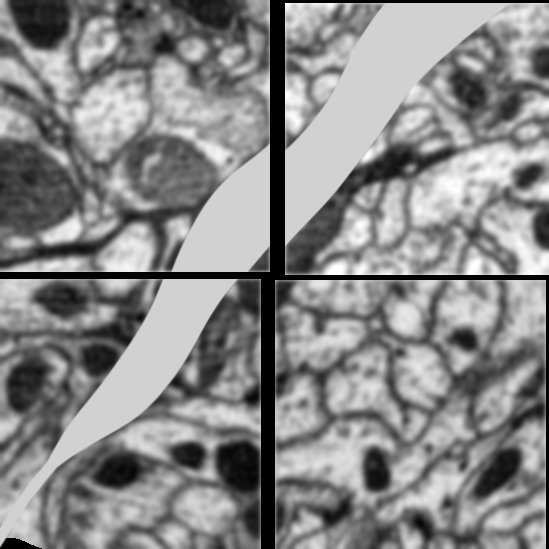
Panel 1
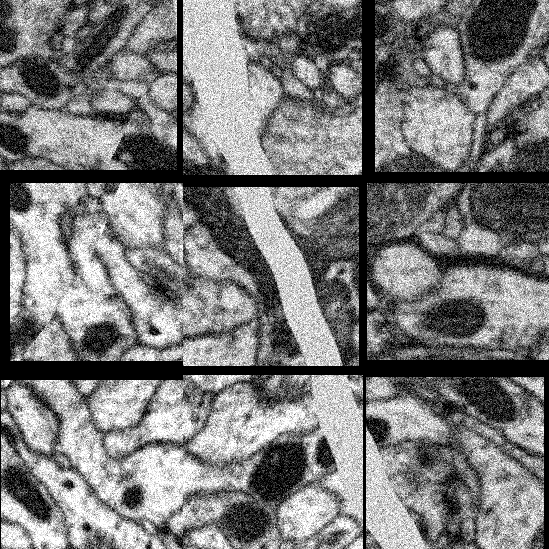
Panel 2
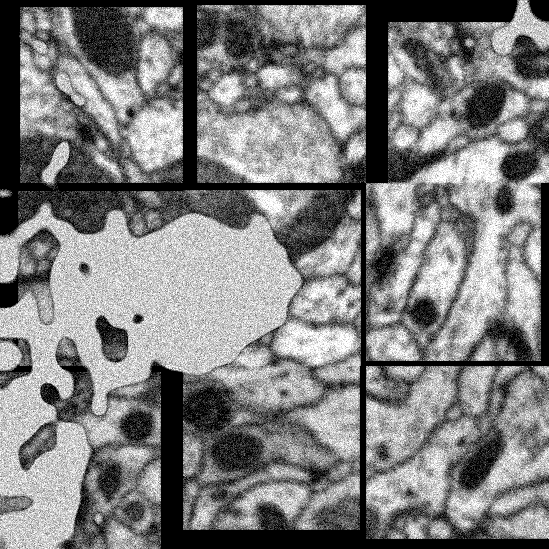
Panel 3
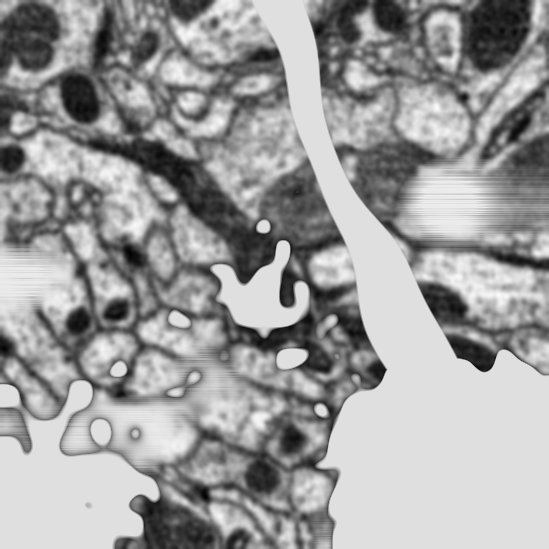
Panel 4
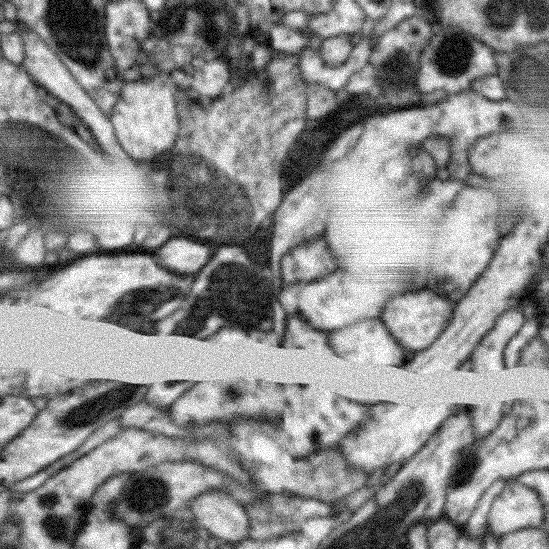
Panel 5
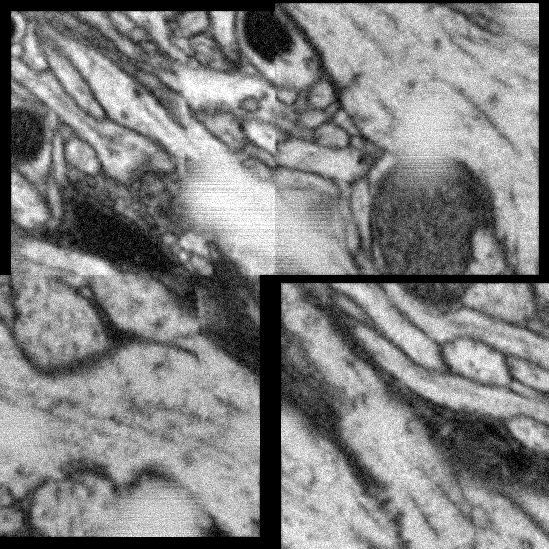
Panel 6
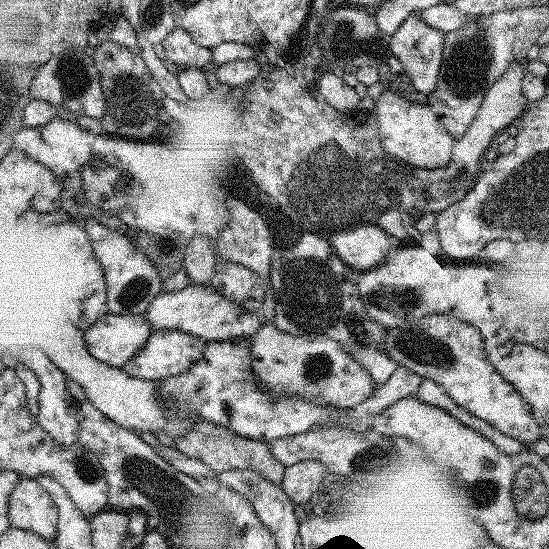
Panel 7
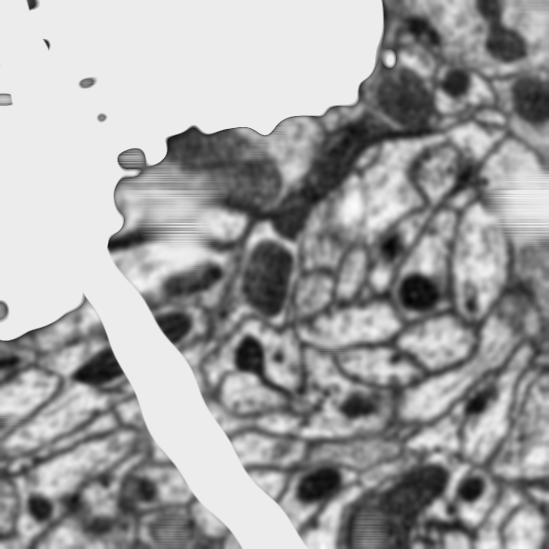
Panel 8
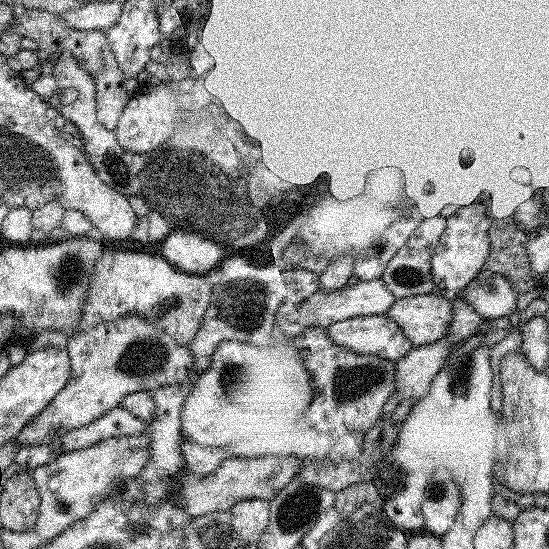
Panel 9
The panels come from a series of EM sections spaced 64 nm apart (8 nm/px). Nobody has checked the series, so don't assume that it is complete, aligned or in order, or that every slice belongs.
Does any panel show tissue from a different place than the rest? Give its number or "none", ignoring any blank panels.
6

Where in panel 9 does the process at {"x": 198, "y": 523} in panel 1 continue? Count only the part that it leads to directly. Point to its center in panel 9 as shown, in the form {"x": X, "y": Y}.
{"x": 252, "y": 520}

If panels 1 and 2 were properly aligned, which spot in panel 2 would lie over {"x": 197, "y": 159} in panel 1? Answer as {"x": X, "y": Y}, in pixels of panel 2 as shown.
{"x": 342, "y": 211}

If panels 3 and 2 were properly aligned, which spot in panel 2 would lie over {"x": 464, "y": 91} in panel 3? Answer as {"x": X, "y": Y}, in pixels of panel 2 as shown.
{"x": 62, "y": 65}

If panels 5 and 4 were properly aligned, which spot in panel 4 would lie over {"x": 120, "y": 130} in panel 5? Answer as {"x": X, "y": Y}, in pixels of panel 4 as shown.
{"x": 462, "y": 129}

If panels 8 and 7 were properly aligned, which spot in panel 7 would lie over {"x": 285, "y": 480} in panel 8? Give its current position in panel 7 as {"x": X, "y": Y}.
{"x": 281, "y": 479}

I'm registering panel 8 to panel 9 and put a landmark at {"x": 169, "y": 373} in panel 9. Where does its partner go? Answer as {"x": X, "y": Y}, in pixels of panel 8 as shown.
{"x": 193, "y": 340}

